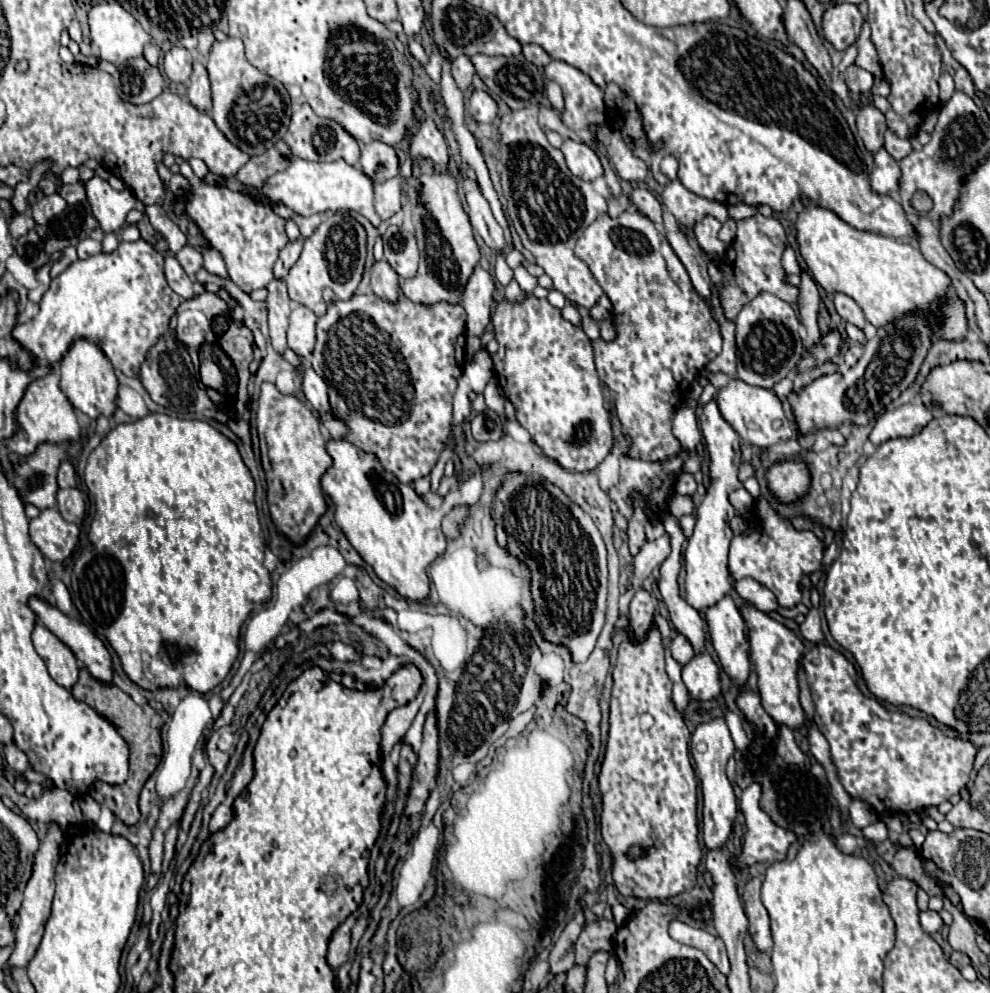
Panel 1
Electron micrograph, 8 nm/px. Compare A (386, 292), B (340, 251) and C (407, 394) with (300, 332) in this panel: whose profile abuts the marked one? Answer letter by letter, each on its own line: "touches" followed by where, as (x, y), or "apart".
A: apart
B: touches (308, 307)
C: touches (315, 338)

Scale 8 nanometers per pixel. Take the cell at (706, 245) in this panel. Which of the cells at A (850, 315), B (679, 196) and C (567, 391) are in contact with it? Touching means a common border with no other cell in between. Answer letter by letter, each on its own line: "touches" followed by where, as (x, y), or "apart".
A: apart
B: touches (704, 218)
C: apart

